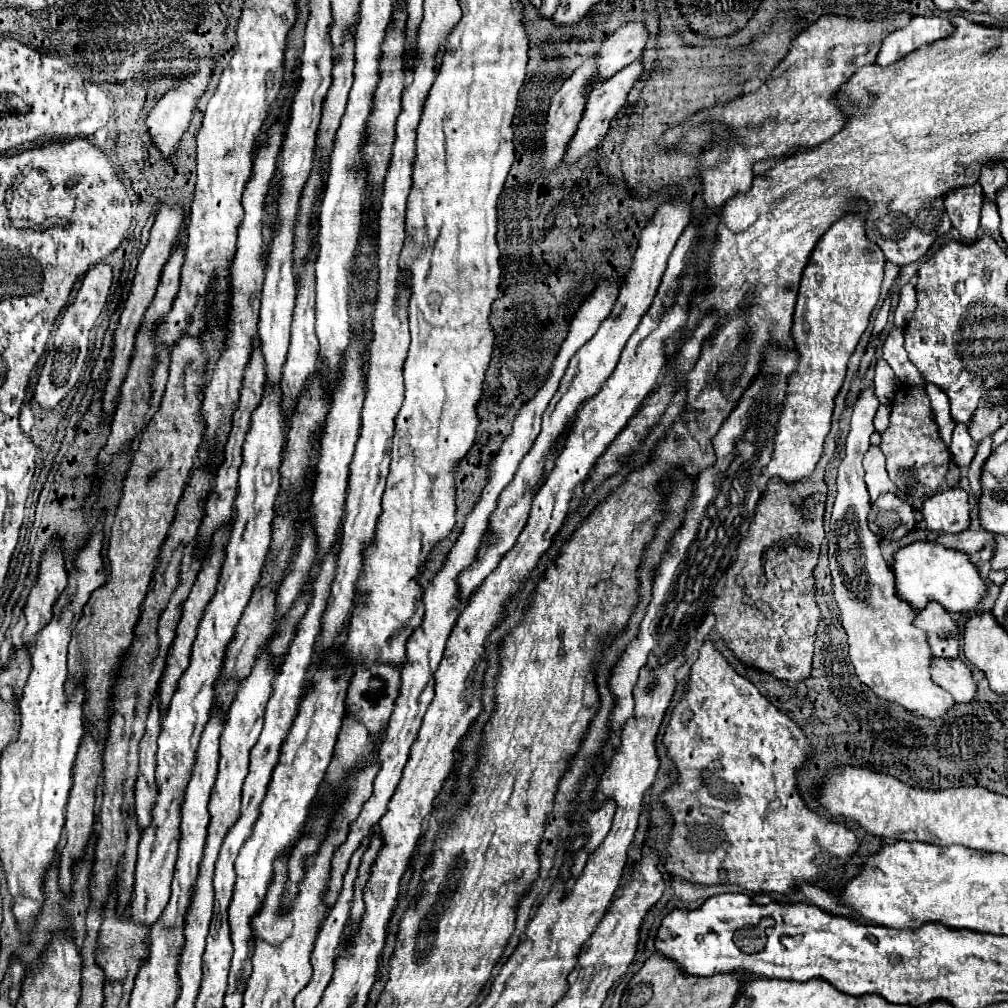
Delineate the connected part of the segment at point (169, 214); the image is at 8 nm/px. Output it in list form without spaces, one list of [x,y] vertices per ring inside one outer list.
[[[161,206],[159,212],[157,212],[157,216],[155,216],[155,224],[153,224],[153,228],[151,228],[149,244],[145,246],[143,254],[139,256],[139,264],[137,264],[137,270],[135,270],[133,286],[131,286],[131,290],[129,290],[129,298],[127,298],[127,302],[125,302],[125,308],[123,308],[119,326],[117,326],[117,330],[115,330],[113,366],[111,366],[111,370],[109,370],[109,380],[107,380],[107,388],[105,388],[105,414],[111,414],[113,408],[115,408],[115,398],[117,398],[117,394],[119,394],[119,388],[121,388],[121,384],[123,384],[123,380],[125,380],[125,374],[127,374],[127,368],[129,368],[129,360],[131,360],[131,354],[133,354],[137,330],[139,330],[139,326],[141,326],[141,320],[143,320],[143,314],[145,314],[149,302],[151,302],[153,296],[155,296],[161,270],[163,270],[165,262],[169,260],[169,254],[171,254],[171,248],[173,248],[173,244],[175,244],[175,240],[177,240],[181,222],[183,222],[183,210],[181,210],[179,206],[175,206],[175,208]]]

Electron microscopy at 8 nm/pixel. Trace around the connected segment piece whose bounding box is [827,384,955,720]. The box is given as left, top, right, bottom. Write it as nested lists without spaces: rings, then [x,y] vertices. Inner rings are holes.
[[[873,384],[867,386],[853,408],[851,430],[845,444],[845,458],[839,464],[837,498],[833,504],[827,544],[829,544],[829,568],[833,578],[833,594],[841,614],[841,626],[847,634],[849,660],[857,678],[873,690],[877,698],[889,700],[915,718],[941,718],[947,714],[955,700],[951,694],[935,686],[931,680],[933,652],[927,642],[927,634],[913,626],[917,612],[897,598],[895,576],[881,556],[879,540],[867,526],[867,514],[871,500],[863,482],[863,454],[869,448],[869,436],[873,434],[873,418],[879,408]]]

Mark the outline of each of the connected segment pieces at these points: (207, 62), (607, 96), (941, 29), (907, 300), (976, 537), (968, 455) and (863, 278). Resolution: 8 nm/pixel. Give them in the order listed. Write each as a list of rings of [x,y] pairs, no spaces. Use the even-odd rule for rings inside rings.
[[[211,58],[201,60],[199,66],[197,66],[197,70],[191,72],[191,74],[185,74],[185,78],[177,86],[169,88],[163,94],[163,98],[155,104],[155,108],[149,112],[149,116],[145,118],[147,132],[149,132],[153,144],[159,148],[159,152],[161,152],[161,156],[165,160],[171,162],[175,158],[175,154],[179,150],[179,144],[181,144],[181,138],[187,132],[187,128],[191,126],[191,120],[193,120],[193,112],[197,108],[197,102],[199,102],[201,94],[205,94],[209,82],[211,82],[213,70],[215,70],[215,60],[211,60]]]
[[[633,62],[633,64],[629,64],[627,68],[623,68],[621,72],[617,72],[613,78],[609,78],[609,80],[603,82],[601,86],[595,86],[595,88],[589,92],[587,104],[585,104],[585,110],[583,110],[583,118],[581,118],[581,122],[579,122],[579,126],[577,126],[577,132],[573,134],[571,142],[567,144],[567,152],[565,152],[565,156],[563,156],[563,162],[565,162],[567,166],[571,166],[571,164],[575,164],[577,160],[581,160],[589,150],[593,150],[593,148],[605,138],[611,120],[615,118],[615,114],[619,112],[619,108],[627,102],[627,96],[629,96],[631,88],[641,80],[643,74],[645,74],[643,66],[641,66],[639,62]]]
[[[915,16],[907,26],[891,32],[877,54],[875,64],[889,66],[895,64],[899,58],[911,54],[913,50],[921,48],[923,44],[931,44],[937,40],[937,34],[951,32],[951,24],[943,18],[935,16]]]
[[[905,284],[899,292],[899,304],[895,308],[895,326],[903,328],[905,320],[909,320],[917,307],[916,290],[911,284]]]
[[[963,530],[959,534],[941,534],[935,542],[947,546],[947,548],[953,548],[953,550],[959,550],[959,552],[965,552],[965,554],[975,554],[979,552],[985,544],[993,542],[995,540],[995,534],[991,532],[985,532],[985,530],[979,530],[979,532],[973,532],[973,530]]]
[[[957,424],[955,426],[949,450],[953,454],[953,462],[959,468],[969,468],[969,464],[971,464],[971,460],[975,456],[975,442],[967,434],[967,426],[965,424]]]
[[[863,210],[859,214],[845,214],[841,220],[837,220],[817,242],[809,264],[801,278],[801,288],[795,304],[793,314],[793,340],[795,350],[799,350],[799,366],[795,374],[791,376],[791,382],[787,382],[787,398],[783,400],[783,408],[779,412],[779,420],[775,424],[775,436],[773,436],[773,456],[771,462],[763,468],[763,474],[767,478],[781,478],[785,484],[793,484],[801,478],[811,476],[815,470],[815,464],[821,458],[823,442],[831,430],[831,414],[833,414],[833,400],[845,380],[847,362],[851,354],[855,352],[855,346],[865,332],[869,324],[869,316],[879,300],[879,288],[883,282],[883,252],[879,246],[871,244],[865,236],[865,214]]]

